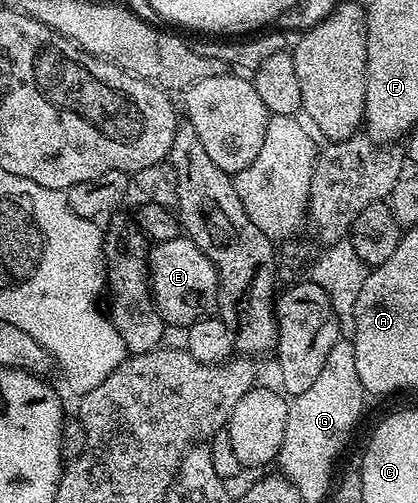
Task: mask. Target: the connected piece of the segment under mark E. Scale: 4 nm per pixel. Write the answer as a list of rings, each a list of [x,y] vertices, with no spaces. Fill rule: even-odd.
[[[176,236],[162,244],[154,243],[149,253],[149,283],[153,303],[161,312],[166,325],[188,326],[210,315],[212,304],[217,300],[217,267],[199,250],[192,238]]]

